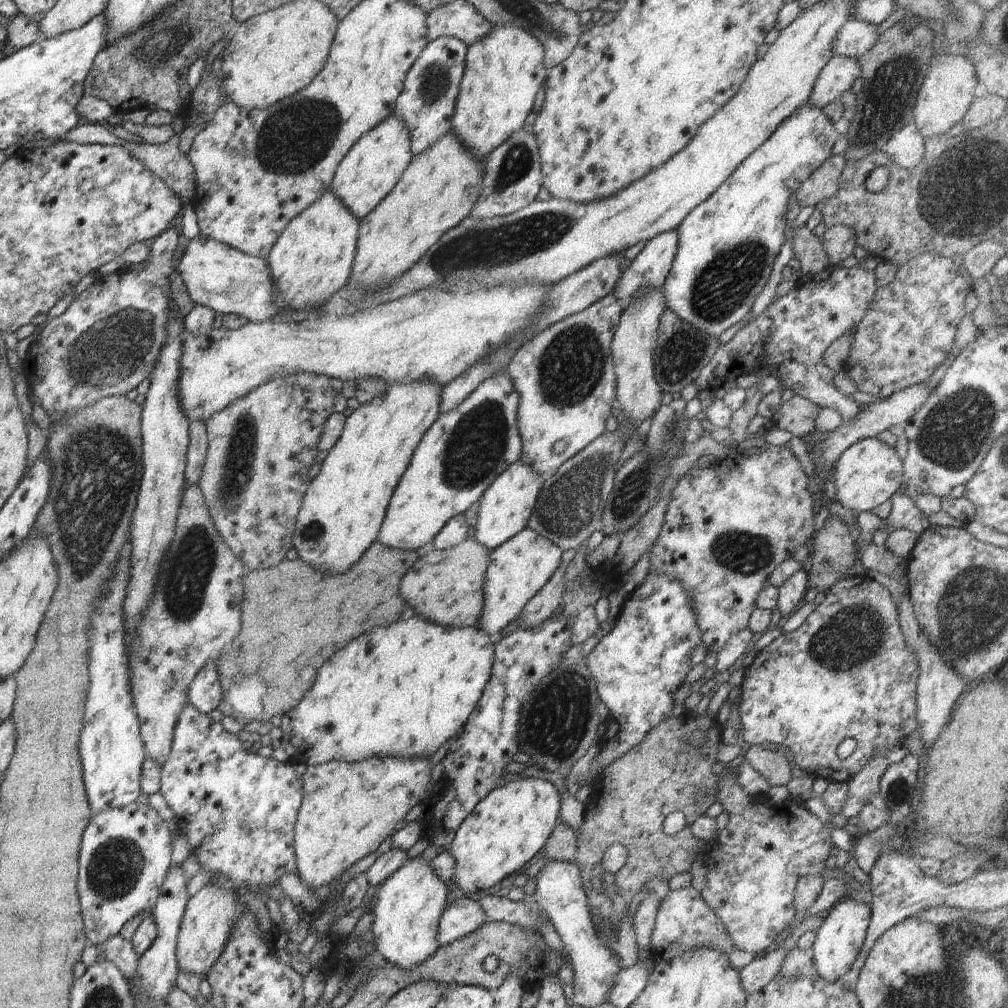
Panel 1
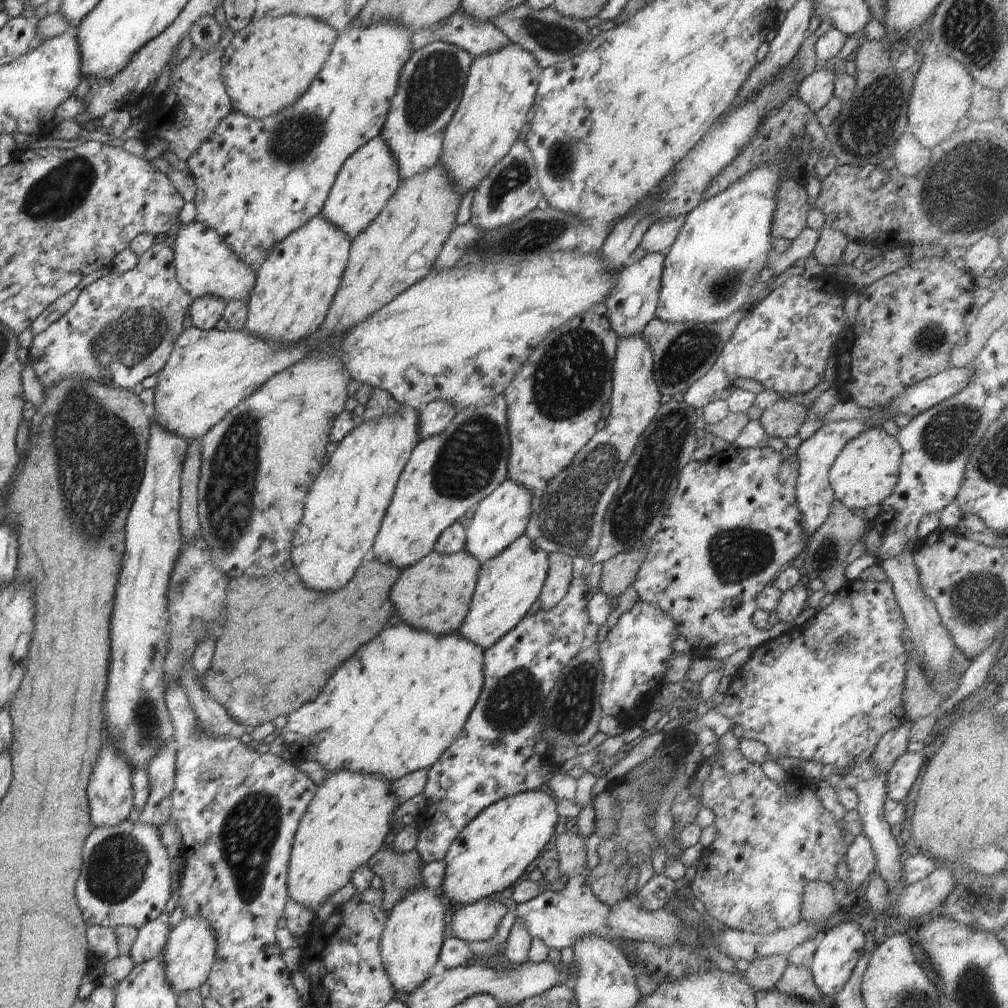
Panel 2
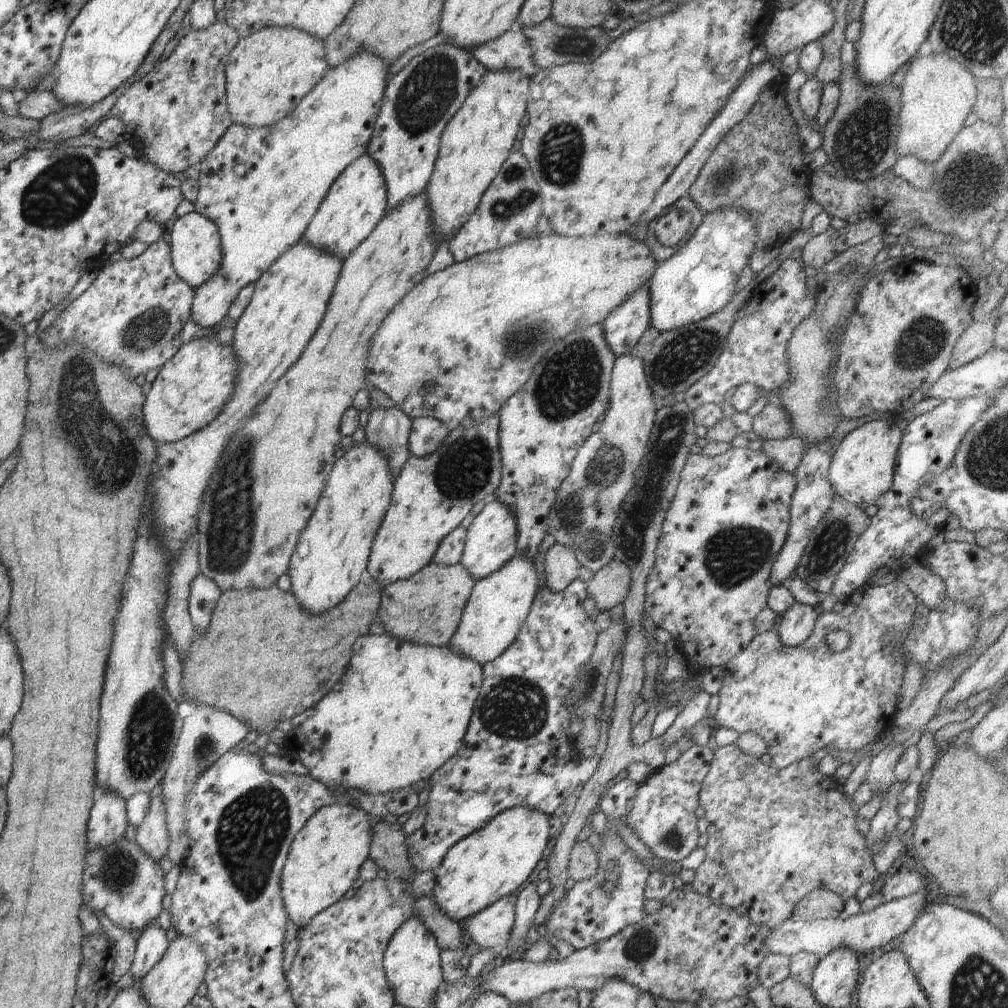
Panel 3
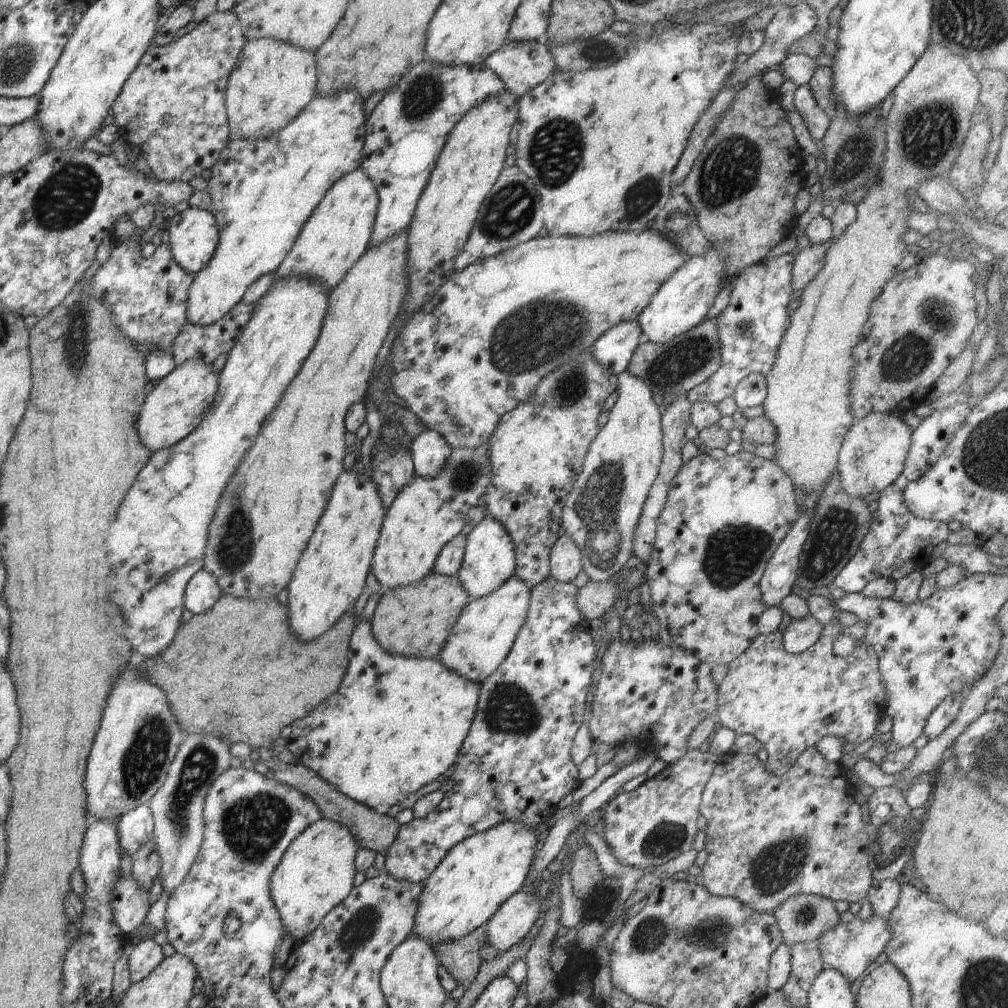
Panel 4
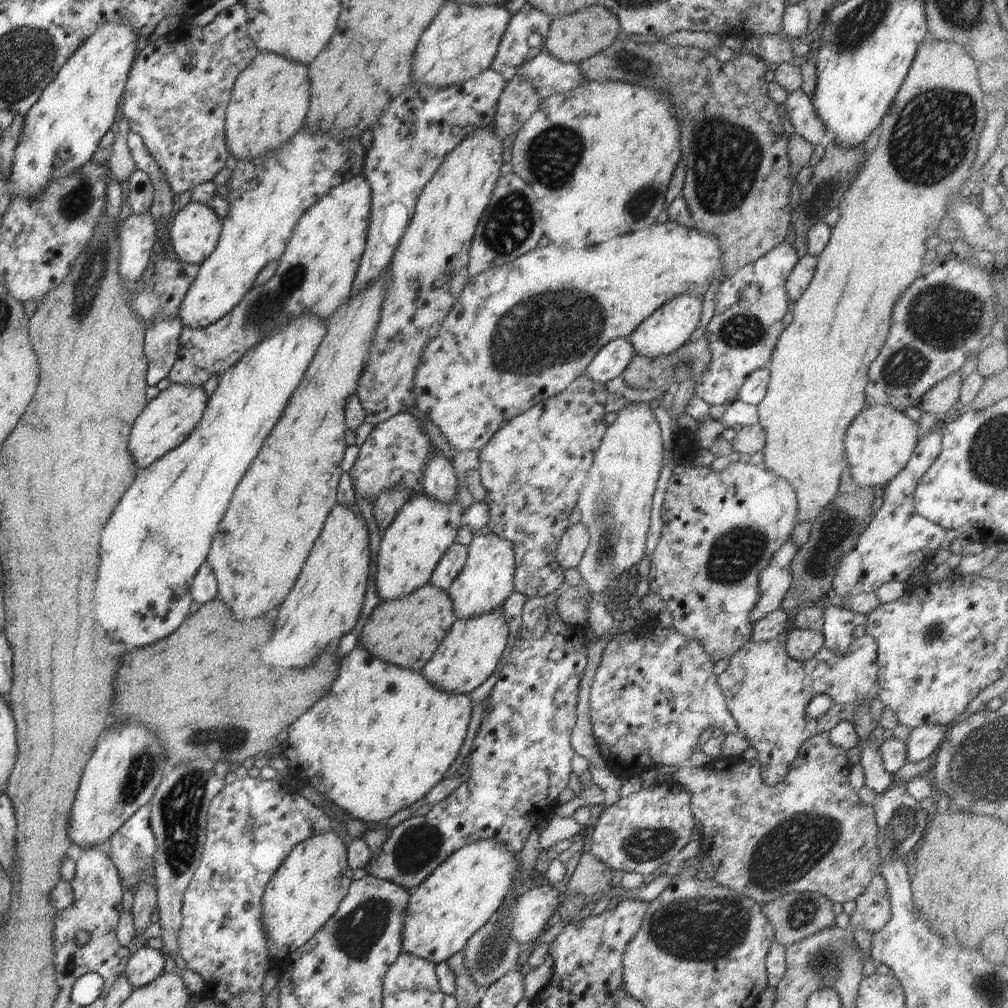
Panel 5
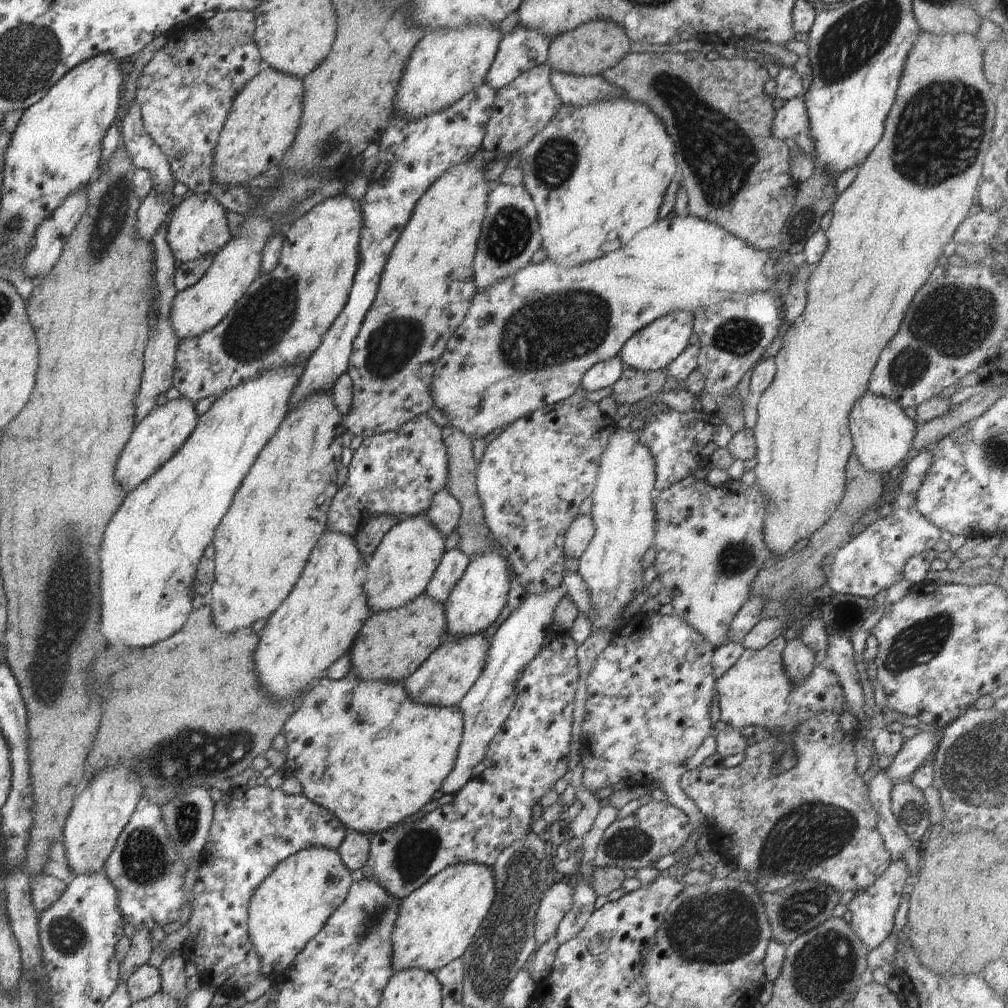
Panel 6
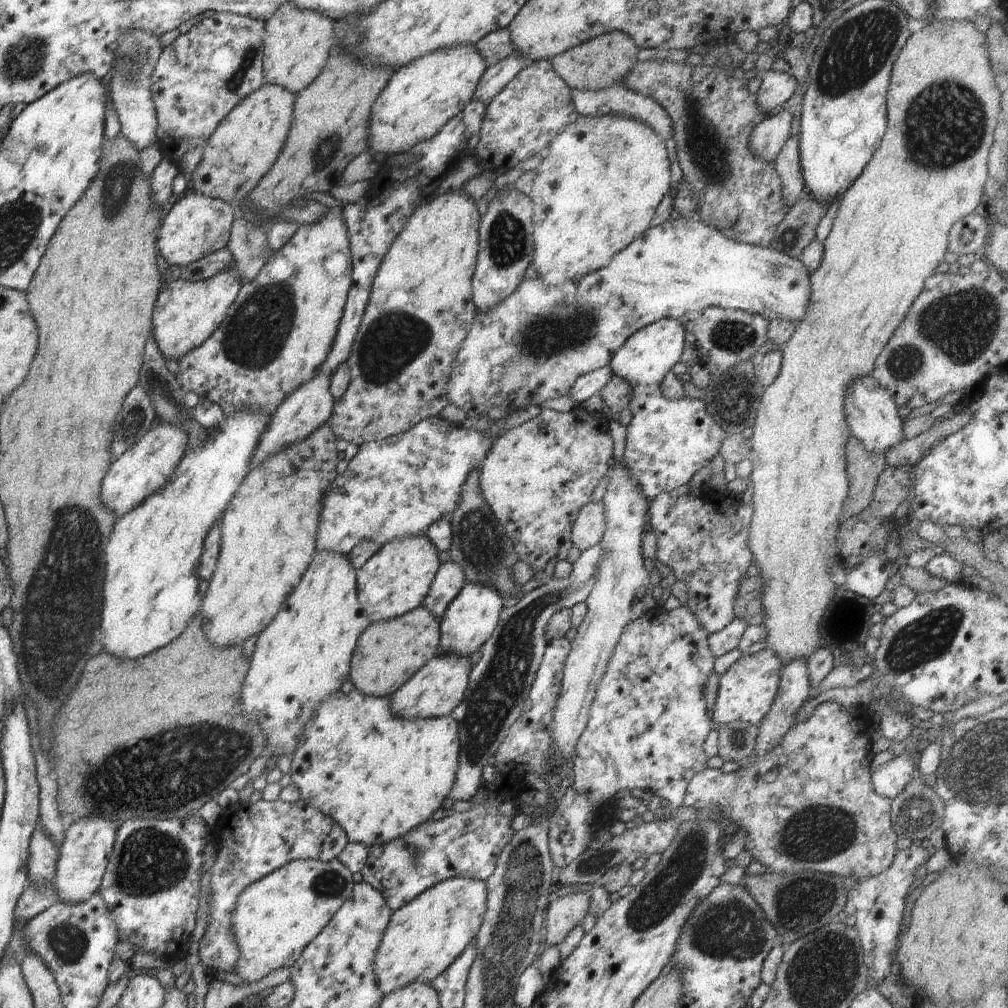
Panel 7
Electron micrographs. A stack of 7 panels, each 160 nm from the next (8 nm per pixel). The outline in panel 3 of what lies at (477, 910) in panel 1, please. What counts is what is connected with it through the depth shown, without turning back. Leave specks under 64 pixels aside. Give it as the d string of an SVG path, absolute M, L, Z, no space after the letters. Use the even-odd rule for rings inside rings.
M506 896L494 902L476 916L464 920L464 930L482 950L505 952L505 943L510 940L510 932L514 925L514 908L516 896Z

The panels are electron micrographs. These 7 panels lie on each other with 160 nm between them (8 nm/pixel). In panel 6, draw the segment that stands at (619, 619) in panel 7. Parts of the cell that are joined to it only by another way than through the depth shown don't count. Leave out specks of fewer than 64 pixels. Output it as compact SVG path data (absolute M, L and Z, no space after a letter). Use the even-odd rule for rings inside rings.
M626 423L618 426L602 452L596 487L590 496L592 513L589 515L594 524L594 538L578 560L577 574L589 589L592 633L608 628L614 631L622 626L616 618L622 617L626 604L645 590L642 560L646 550L653 547L657 529L655 484L656 460L652 452Z

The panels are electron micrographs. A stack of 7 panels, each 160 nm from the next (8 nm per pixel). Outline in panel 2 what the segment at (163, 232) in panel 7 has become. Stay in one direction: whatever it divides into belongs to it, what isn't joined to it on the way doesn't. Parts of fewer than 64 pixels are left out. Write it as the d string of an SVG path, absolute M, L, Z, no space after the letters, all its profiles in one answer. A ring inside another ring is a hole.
M196 220L183 225L176 234L173 251L177 281L192 298L208 294L220 297L228 304L231 300L249 297L256 282L256 273L235 255L235 251L212 227Z

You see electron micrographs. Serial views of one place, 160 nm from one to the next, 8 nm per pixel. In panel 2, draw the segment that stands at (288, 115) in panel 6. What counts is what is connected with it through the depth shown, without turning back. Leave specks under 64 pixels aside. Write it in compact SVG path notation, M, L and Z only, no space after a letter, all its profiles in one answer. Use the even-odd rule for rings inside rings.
M298 15L262 19L235 32L230 45L223 52L221 72L233 110L253 119L263 119L294 104L322 70L337 35L338 32L324 21Z

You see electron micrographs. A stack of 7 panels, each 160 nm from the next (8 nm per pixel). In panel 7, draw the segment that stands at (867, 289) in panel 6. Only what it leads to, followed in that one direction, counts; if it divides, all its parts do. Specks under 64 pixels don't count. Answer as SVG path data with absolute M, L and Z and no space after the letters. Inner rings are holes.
M936 21L926 24L921 31L911 33L904 43L891 72L891 81L888 87L887 126L882 144L874 152L860 176L848 187L841 196L839 209L829 235L823 240L823 257L820 266L810 273L811 290L808 296L806 316L795 323L794 335L783 345L782 368L774 383L763 390L760 407L753 425L754 434L751 439L751 453L754 470L749 480L752 482L752 505L754 516L750 526L750 552L758 574L764 578L762 588L762 606L764 606L764 622L762 625L768 630L768 649L772 650L781 661L781 667L790 664L796 658L810 658L821 647L821 621L822 614L830 600L834 598L837 586L832 582L830 568L834 562L839 563L838 548L836 548L836 534L840 523L840 512L844 500L848 495L849 480L847 474L846 446L848 438L852 436L850 426L844 413L844 394L846 388L856 380L870 376L878 356L908 315L912 304L922 292L928 276L934 275L936 267L943 262L949 243L949 232L956 221L972 214L980 202L987 202L984 196L984 183L990 177L988 174L988 159L990 146L994 142L994 128L998 124L1000 114L1000 90L996 88L994 74L990 70L988 60L988 43L985 33L980 32L970 21Z

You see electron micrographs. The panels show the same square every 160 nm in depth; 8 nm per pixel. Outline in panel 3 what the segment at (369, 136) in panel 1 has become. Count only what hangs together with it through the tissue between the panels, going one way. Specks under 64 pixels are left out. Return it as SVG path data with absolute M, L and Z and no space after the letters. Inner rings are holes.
M362 154L334 180L330 191L308 224L303 240L314 248L330 252L344 261L382 220L386 213L386 204L388 190L380 164L377 164L370 154Z

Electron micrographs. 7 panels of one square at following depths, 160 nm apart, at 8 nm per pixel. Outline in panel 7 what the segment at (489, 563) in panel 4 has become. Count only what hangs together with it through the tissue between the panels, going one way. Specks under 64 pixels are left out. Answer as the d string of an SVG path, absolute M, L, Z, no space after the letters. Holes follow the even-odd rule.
M467 582L439 620L441 654L469 657L476 650L481 650L483 644L496 630L499 614L503 608L502 596L494 587Z

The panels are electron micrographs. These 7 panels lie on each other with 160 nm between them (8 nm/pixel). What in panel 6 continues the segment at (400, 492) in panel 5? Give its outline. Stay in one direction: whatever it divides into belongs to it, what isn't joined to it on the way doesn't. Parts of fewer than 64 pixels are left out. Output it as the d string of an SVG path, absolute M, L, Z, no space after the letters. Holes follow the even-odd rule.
M380 514L374 516L363 527L363 530L355 536L356 543L360 554L366 560L372 557L376 548L380 545L382 538L398 523L399 521L390 516L390 514Z

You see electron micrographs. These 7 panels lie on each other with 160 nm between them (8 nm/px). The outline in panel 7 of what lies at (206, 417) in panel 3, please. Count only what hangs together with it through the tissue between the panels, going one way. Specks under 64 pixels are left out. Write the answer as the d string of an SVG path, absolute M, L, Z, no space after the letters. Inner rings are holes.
M160 424L151 428L124 454L110 465L102 479L101 499L104 506L115 514L116 519L135 509L145 498L153 495L173 475L177 464L187 450L187 434L175 425Z

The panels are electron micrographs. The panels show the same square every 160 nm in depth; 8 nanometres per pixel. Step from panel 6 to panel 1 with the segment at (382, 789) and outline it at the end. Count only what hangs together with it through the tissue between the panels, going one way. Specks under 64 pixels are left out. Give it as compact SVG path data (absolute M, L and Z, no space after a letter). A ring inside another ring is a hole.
M415 615L408 620L390 622L381 626L374 626L368 632L352 638L348 646L340 652L336 652L316 674L316 682L300 700L300 703L287 711L282 716L283 739L291 742L294 748L297 748L291 762L295 764L303 763L306 766L317 766L327 764L331 761L344 760L345 762L361 762L372 756L416 756L430 758L445 743L459 735L461 729L465 726L468 718L471 716L474 708L478 705L484 692L484 688L492 678L492 664L494 664L494 641L490 636L477 627L450 628L450 626L440 626L436 622L426 620L424 616Z

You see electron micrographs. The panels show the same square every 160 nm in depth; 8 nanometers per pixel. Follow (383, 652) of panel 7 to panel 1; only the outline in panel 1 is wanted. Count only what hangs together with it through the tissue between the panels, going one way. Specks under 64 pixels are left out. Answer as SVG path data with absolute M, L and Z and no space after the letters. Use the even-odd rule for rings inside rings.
M472 538L446 550L437 550L416 560L412 569L401 578L400 595L408 607L414 608L416 615L424 616L430 622L450 628L477 627L480 614L484 610L484 576L490 564L490 550Z

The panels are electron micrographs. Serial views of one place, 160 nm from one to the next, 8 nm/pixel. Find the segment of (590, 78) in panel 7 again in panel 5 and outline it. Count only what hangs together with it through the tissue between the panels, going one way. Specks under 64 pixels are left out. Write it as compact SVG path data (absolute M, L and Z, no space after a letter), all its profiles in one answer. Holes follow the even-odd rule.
M602 5L584 7L572 15L562 15L549 24L545 51L565 63L579 65L583 60L606 50L622 32L618 17Z

